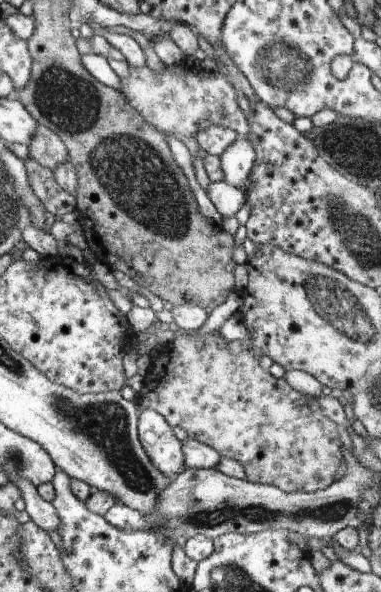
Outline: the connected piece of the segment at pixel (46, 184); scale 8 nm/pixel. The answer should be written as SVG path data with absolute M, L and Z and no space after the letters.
M32 158L26 159L23 163L32 191L40 199L48 215L61 218L67 213L76 211L78 207L77 196L70 195L70 193L60 189L52 169L42 167L38 161Z

